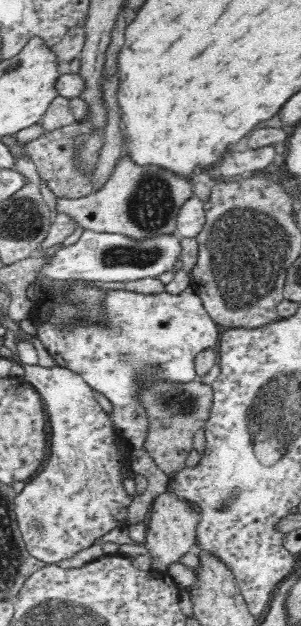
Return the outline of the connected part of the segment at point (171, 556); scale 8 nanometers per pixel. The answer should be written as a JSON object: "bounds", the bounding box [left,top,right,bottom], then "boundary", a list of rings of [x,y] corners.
{"bounds":[144,490,200,571],"boundary":[[[168,490],[154,499],[150,511],[144,546],[151,557],[151,568],[167,571],[169,566],[181,560],[181,556],[195,550],[195,531],[200,513],[191,504],[177,498]]]}

